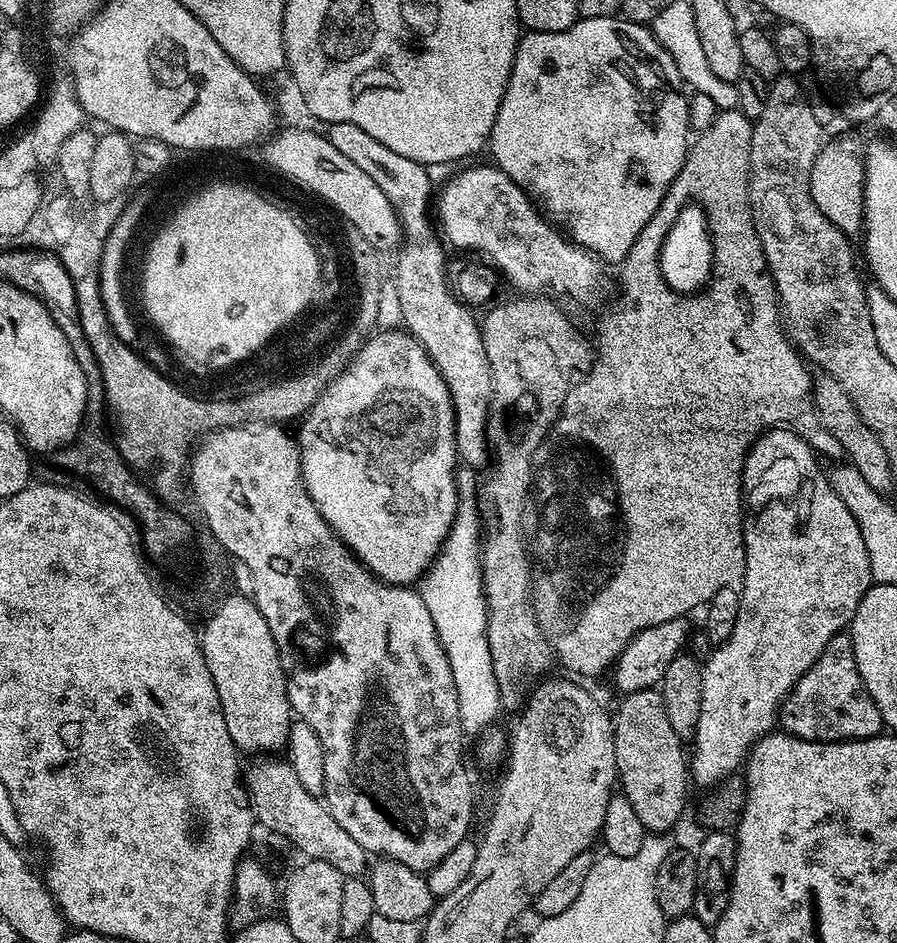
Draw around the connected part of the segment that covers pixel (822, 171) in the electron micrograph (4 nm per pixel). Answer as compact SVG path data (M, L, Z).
M836 136L825 139L814 158L814 166L810 170L810 194L836 226L850 238L861 235L864 226L864 162L866 144L856 136Z

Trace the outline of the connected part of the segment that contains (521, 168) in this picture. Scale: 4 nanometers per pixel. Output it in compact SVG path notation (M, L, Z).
M620 16L580 18L575 24L561 32L525 31L516 48L512 73L508 79L502 102L498 106L498 118L494 118L490 141L490 152L492 148L493 156L491 159L495 167L501 168L519 188L523 188L529 197L547 213L551 223L563 229L575 243L587 248L589 252L605 261L622 262L630 246L634 246L638 234L642 234L646 222L654 218L654 210L658 210L670 182L674 182L674 178L682 170L684 159L688 157L690 147L690 136L688 140L688 132L690 133L689 97L684 96L685 88L684 79L680 77L680 71L672 55L660 45L651 27L638 24L634 20Z

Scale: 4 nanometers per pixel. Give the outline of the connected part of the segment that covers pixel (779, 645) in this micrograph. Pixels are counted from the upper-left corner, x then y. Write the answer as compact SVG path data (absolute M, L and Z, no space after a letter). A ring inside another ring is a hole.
M773 428L772 431L765 432L757 439L756 443L748 450L744 460L744 494L746 497L746 512L750 517L750 534L744 537L744 553L746 554L746 566L744 567L744 579L740 593L740 609L738 610L738 622L734 622L734 634L724 644L715 645L711 649L712 657L703 661L704 677L702 678L702 710L696 719L696 730L691 737L690 743L690 776L696 780L705 790L711 790L720 783L721 780L728 779L737 771L736 767L743 765L747 761L749 752L759 740L768 735L777 727L780 715L780 706L785 698L788 697L792 687L808 670L818 662L822 650L830 642L830 638L841 635L851 625L854 614L858 610L858 602L866 594L866 590L871 588L874 581L870 568L870 557L866 552L866 545L862 540L862 532L858 528L854 515L842 502L842 498L835 493L832 488L832 481L820 469L820 464L816 461L816 456L812 453L811 443L801 437L791 428Z

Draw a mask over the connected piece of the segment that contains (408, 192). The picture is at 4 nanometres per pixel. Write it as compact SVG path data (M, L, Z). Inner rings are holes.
M354 122L329 124L326 128L326 135L330 146L335 146L341 154L346 154L346 158L350 158L350 162L354 162L354 166L358 166L364 173L370 174L370 178L374 178L374 182L378 182L378 186L382 186L382 192L386 194L398 214L424 212L427 208L429 211L430 201L434 196L434 188L432 192L432 180L428 177L429 169L425 165L414 162L410 158L402 158L402 154L394 154L394 150L390 150L390 146L382 146L382 142L378 142L378 138L370 138L370 134L366 134L366 130L354 126Z

